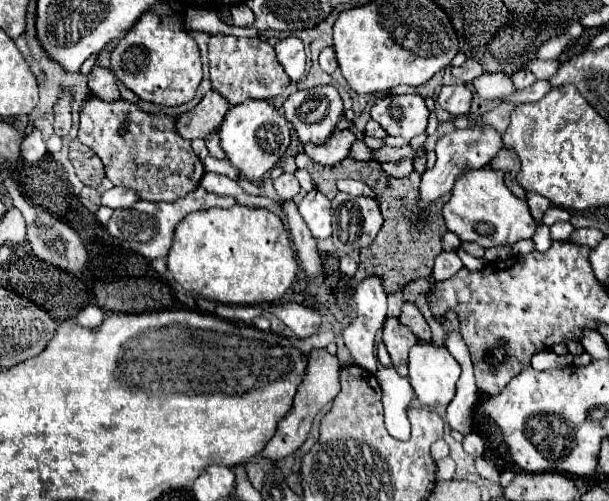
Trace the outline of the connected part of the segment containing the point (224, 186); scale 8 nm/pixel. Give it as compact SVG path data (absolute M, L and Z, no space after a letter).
M205 172L200 185L203 186L207 192L232 196L236 199L238 204L243 206L267 208L274 212L276 212L276 210L283 210L279 204L276 204L266 197L248 195L236 181L225 175Z

